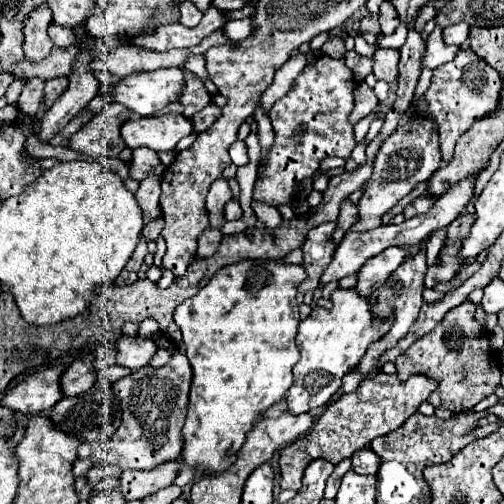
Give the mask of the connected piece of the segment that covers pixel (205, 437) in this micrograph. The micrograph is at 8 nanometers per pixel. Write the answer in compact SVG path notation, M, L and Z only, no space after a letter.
M240 261L222 267L204 289L174 311L174 321L182 331L186 357L192 365L190 403L182 429L184 447L180 455L188 467L200 469L206 475L224 473L230 457L240 451L246 433L262 419L262 413L284 399L292 385L292 367L300 359L294 343L300 323L296 287L304 277L306 271L300 265L286 265L282 261Z

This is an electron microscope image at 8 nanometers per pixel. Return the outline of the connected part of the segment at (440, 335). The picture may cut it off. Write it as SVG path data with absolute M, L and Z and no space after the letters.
M470 301L450 309L434 331L414 341L410 349L396 359L398 375L422 373L436 379L440 387L428 397L428 403L450 409L452 413L474 407L478 401L494 393L494 387L500 383L500 365L492 365L494 355L488 347L490 333L474 319L474 313L476 305Z

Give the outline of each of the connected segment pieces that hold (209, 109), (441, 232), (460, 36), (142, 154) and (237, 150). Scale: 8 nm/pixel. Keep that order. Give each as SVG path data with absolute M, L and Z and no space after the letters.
M210 103L206 105L202 111L198 111L194 117L192 117L192 123L194 123L194 129L200 133L204 129L208 129L218 117L222 115L222 107L218 107L216 103Z
M446 227L434 230L426 242L426 258L428 267L436 263L439 252L447 237Z
M456 23L456 25L450 25L444 29L442 37L444 37L444 43L448 45L462 45L466 39L468 39L468 25L466 23Z
M138 147L132 151L132 167L130 167L130 177L136 179L136 181L142 181L144 175L152 169L160 165L160 159L158 155L152 151L152 149L146 149L146 147Z
M234 141L230 147L230 157L234 165L246 165L248 163L248 149L246 149L246 141Z

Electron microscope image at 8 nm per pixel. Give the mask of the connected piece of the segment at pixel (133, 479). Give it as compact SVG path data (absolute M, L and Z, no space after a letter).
M178 461L162 463L154 471L124 471L120 475L120 491L126 501L144 499L162 487L168 487L178 471Z

